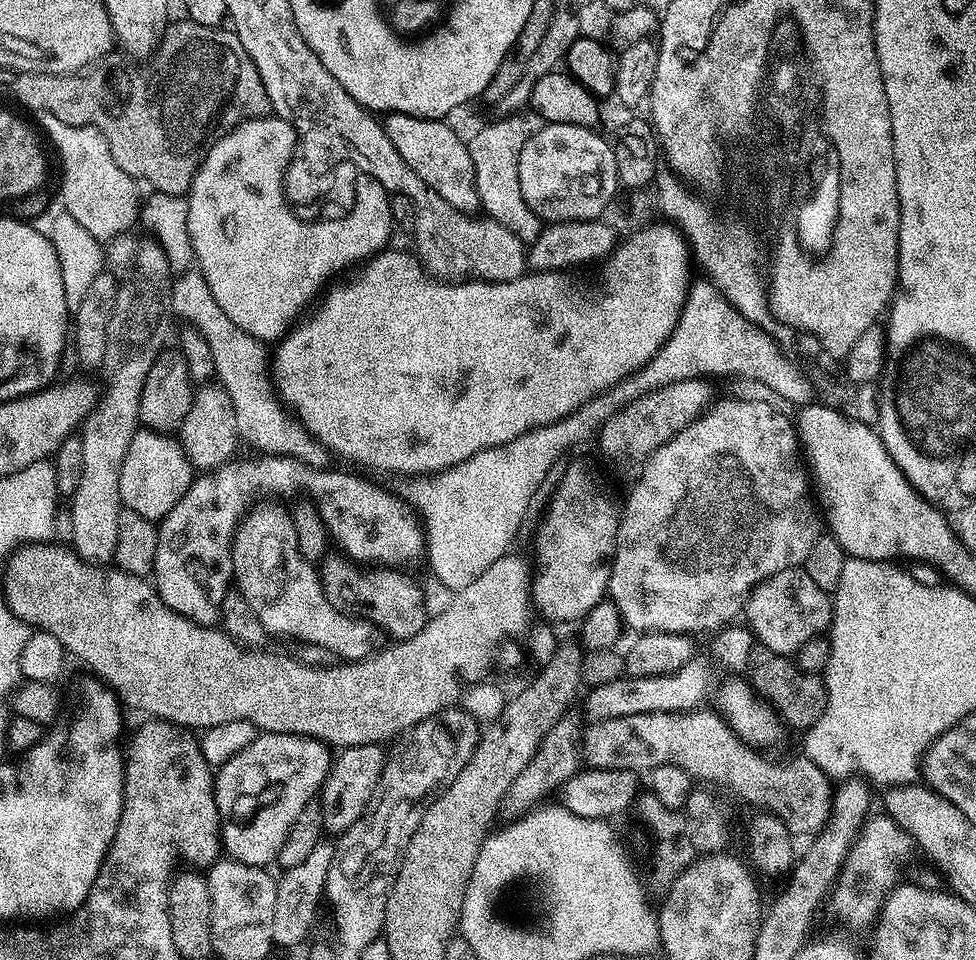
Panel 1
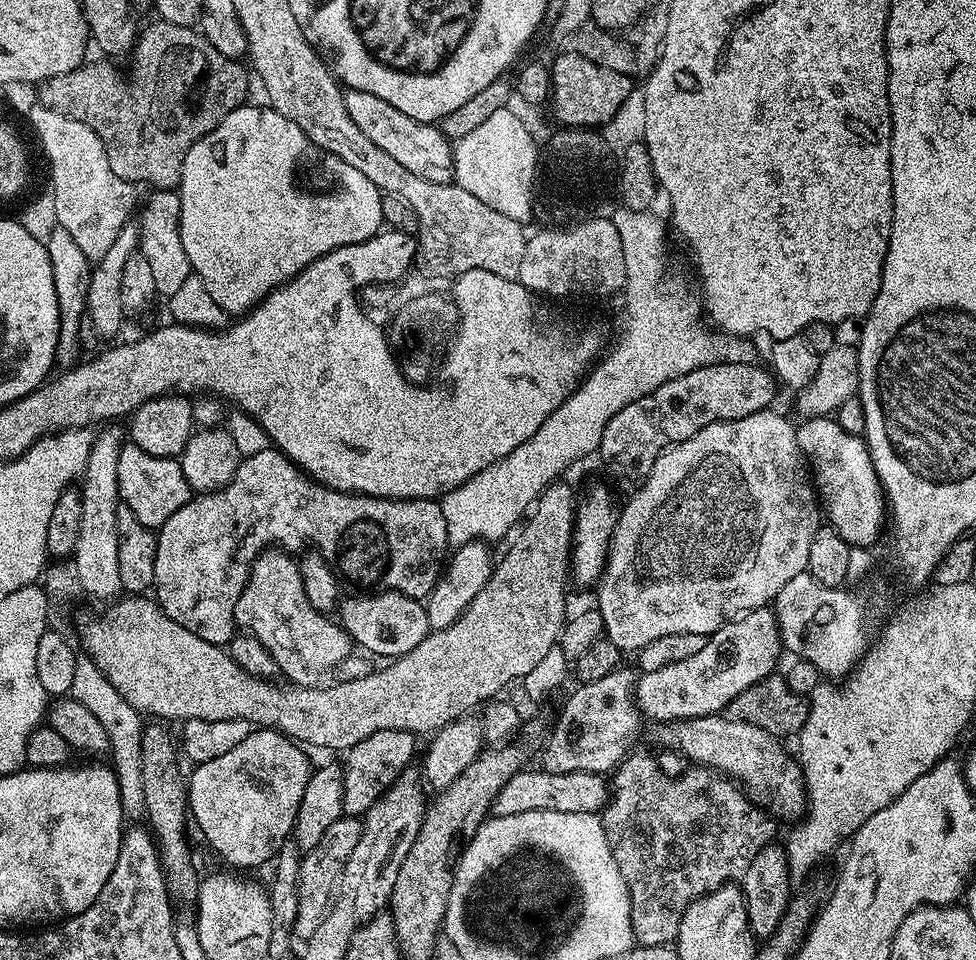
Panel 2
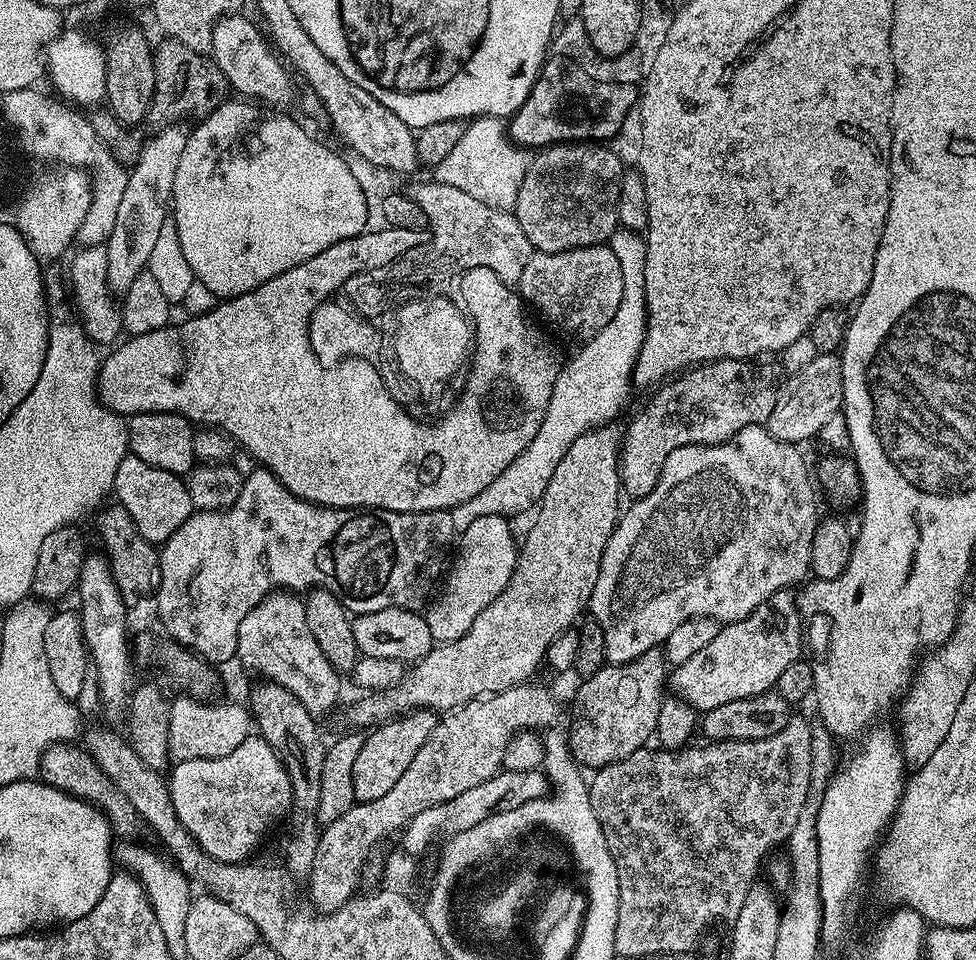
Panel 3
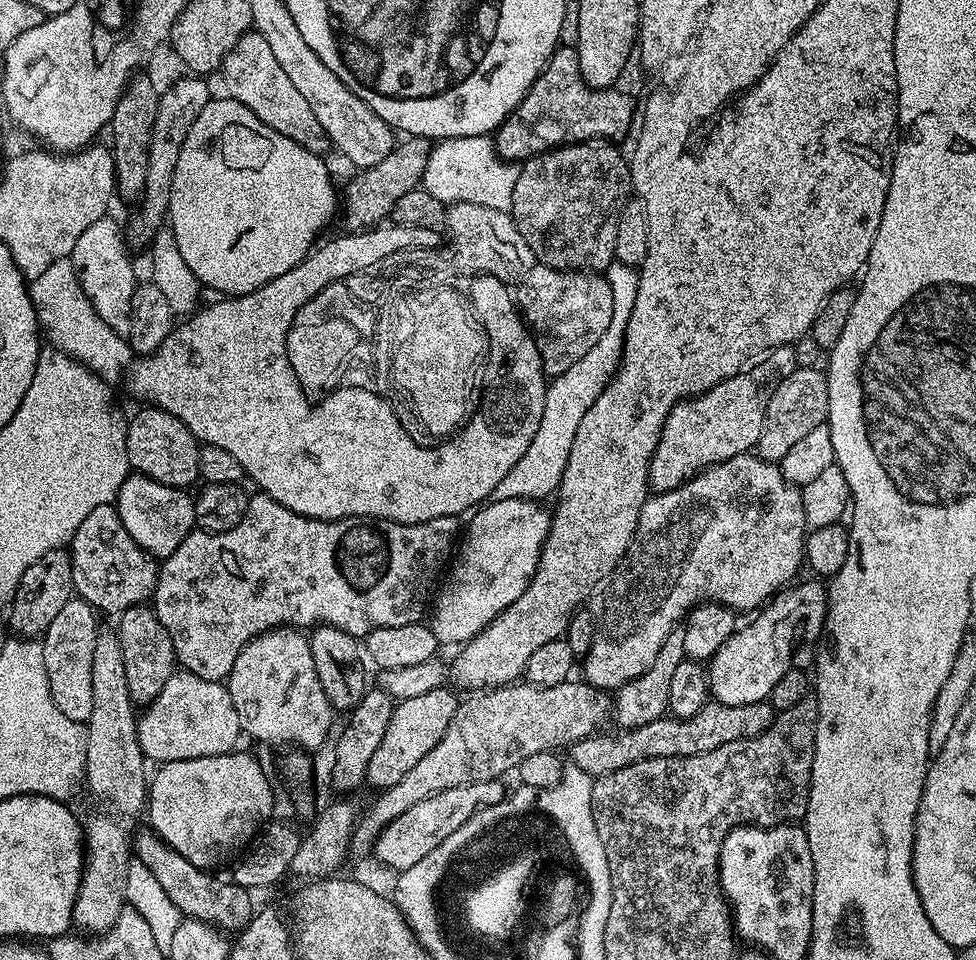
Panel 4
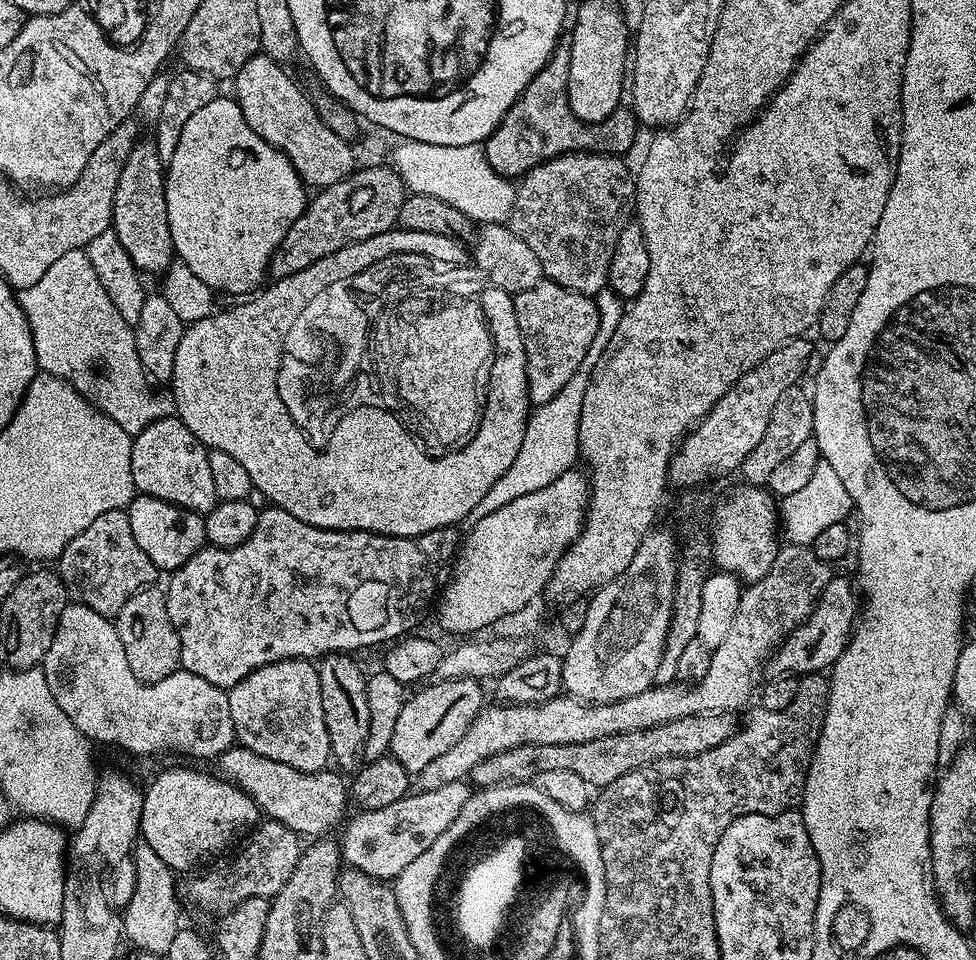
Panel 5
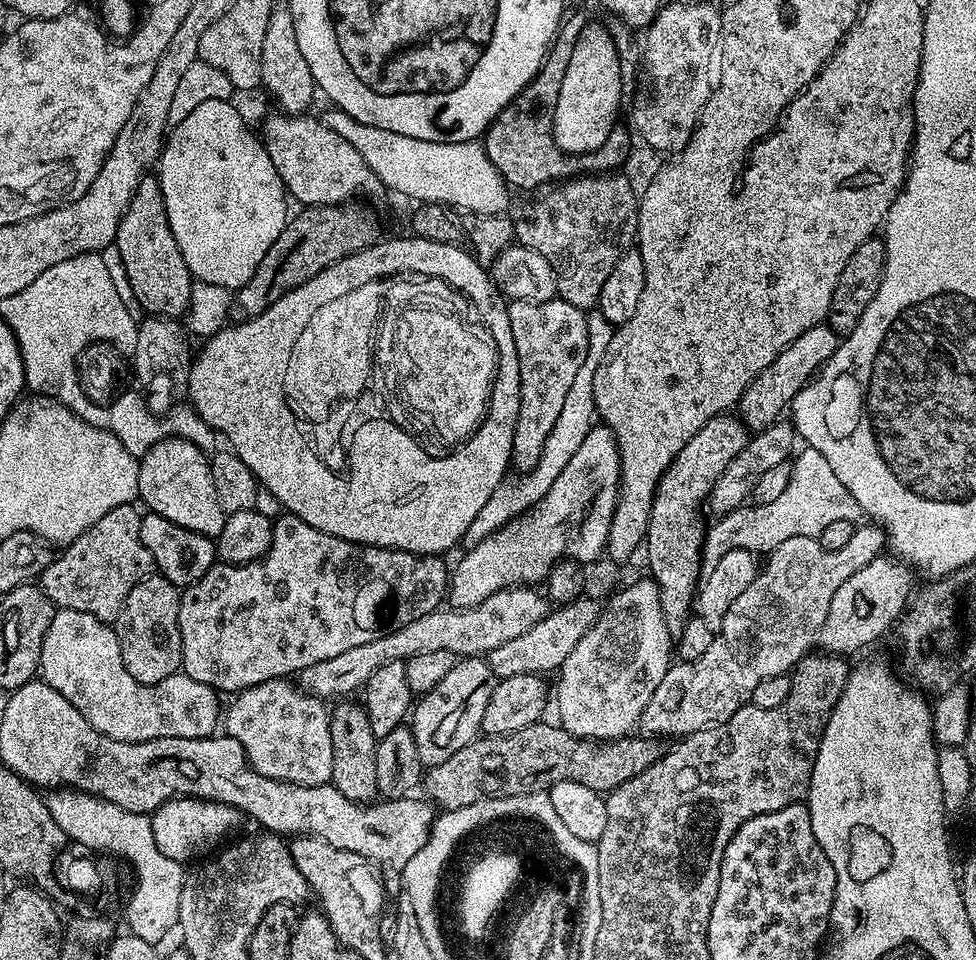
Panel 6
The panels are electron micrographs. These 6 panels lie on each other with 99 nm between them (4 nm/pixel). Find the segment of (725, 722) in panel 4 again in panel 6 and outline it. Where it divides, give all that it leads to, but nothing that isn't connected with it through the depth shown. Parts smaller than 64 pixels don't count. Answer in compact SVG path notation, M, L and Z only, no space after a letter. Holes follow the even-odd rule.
M534 723L517 732L506 733L504 736L481 735L466 746L462 746L462 750L458 750L458 754L450 754L450 758L446 758L446 762L431 765L423 773L423 795L437 809L453 812L479 800L520 796L524 792L543 792L563 780L582 782L582 786L590 786L590 790L607 794L618 786L622 786L622 782L642 774L642 770L654 766L654 762L659 760L662 755L661 741L656 738L649 738L644 734L639 734L640 736L629 734L621 736L618 740L607 742L581 740L580 737L570 734L565 728L561 728L555 723L552 724Z

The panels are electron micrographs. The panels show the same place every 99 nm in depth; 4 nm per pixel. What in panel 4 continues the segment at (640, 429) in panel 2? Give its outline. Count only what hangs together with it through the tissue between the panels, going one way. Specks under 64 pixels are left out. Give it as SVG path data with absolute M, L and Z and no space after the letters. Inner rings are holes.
M795 347L773 348L759 362L718 382L718 386L706 390L701 396L676 404L662 426L658 446L648 467L649 489L656 494L669 492L710 466L751 453L760 440L766 406L774 390L778 390L782 381L790 378L797 367Z

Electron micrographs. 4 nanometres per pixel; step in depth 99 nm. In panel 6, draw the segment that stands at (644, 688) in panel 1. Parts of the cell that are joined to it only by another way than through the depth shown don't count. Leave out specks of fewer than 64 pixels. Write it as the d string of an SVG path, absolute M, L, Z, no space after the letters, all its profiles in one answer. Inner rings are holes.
M888 554L876 556L874 562L862 566L862 570L854 570L854 574L838 586L830 602L830 614L826 614L826 623L820 631L819 647L834 656L848 658L851 652L860 652L887 632L889 635L913 595L912 576L914 572L909 565Z

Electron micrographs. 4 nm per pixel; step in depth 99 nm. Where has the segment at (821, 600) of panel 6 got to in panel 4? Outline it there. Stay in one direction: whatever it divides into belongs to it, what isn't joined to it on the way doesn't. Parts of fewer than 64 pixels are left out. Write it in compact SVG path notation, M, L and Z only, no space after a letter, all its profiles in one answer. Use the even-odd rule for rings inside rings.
M569 678L552 688L540 687L527 682L513 682L491 690L480 690L469 700L460 700L454 718L450 718L450 726L446 726L446 734L442 734L442 742L424 755L415 766L406 773L406 778L398 782L398 786L390 786L379 793L380 796L368 808L368 813L361 815L356 821L356 829L352 831L351 855L364 856L373 851L377 838L384 833L384 828L398 818L398 814L406 814L410 806L438 794L442 790L450 790L454 786L466 786L470 782L486 782L507 777L507 772L519 769L523 760L530 754L551 752L553 750L571 749L572 745L597 731L596 728L610 716L610 696L607 691L592 687L587 682Z

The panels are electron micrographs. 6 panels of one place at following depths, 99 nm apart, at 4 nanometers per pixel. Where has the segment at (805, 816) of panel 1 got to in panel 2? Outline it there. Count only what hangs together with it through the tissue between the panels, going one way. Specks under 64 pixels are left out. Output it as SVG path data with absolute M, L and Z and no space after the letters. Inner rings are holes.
M724 714L715 716L699 716L693 720L673 720L660 732L661 745L667 746L673 752L680 752L696 766L714 768L730 780L743 786L748 795L767 810L777 821L796 822L803 817L808 807L808 791L804 785L804 772L800 768L800 761L795 755L788 756L781 741L771 736L762 726L750 726L750 722L738 722Z

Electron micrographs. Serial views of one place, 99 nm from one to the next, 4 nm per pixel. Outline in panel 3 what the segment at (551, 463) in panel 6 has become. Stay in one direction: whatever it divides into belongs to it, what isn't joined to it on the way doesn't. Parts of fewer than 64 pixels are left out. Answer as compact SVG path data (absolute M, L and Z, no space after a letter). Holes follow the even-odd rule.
M618 227L610 239L610 247L614 250L619 264L622 266L622 302L614 318L602 326L592 336L583 341L580 353L573 360L563 361L562 367L556 373L554 390L550 394L550 406L546 406L546 418L542 418L542 426L538 434L470 502L462 502L458 507L451 509L454 526L463 530L474 522L474 518L487 516L515 517L515 512L524 512L528 507L539 505L544 496L546 485L558 462L562 462L566 450L570 450L582 434L591 428L598 428L612 422L612 419L624 408L628 395L634 392L632 371L636 366L636 359L642 350L644 341L644 327L646 326L646 306L644 305L644 271L646 270L646 240L641 233L631 232L629 228Z

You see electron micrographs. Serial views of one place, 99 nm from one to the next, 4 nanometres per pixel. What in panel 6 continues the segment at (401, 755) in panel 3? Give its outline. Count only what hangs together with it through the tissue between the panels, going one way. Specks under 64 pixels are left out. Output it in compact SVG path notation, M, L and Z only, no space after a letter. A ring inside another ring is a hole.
M469 656L457 659L456 665L434 686L415 701L410 712L410 727L414 734L414 746L418 748L421 765L431 766L446 762L450 754L458 754L462 746L481 735L480 723L498 679L491 672L487 659Z

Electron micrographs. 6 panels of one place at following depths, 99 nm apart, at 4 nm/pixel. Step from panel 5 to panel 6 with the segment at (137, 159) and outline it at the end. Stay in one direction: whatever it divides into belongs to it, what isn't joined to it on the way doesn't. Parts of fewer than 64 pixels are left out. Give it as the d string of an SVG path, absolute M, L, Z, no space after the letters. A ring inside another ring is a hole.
M145 174L138 182L118 222L114 244L122 256L126 275L140 304L141 313L148 316L183 317L188 311L194 277L186 266L186 258L182 258L182 250L178 250L174 230L170 230L162 186L155 175Z

